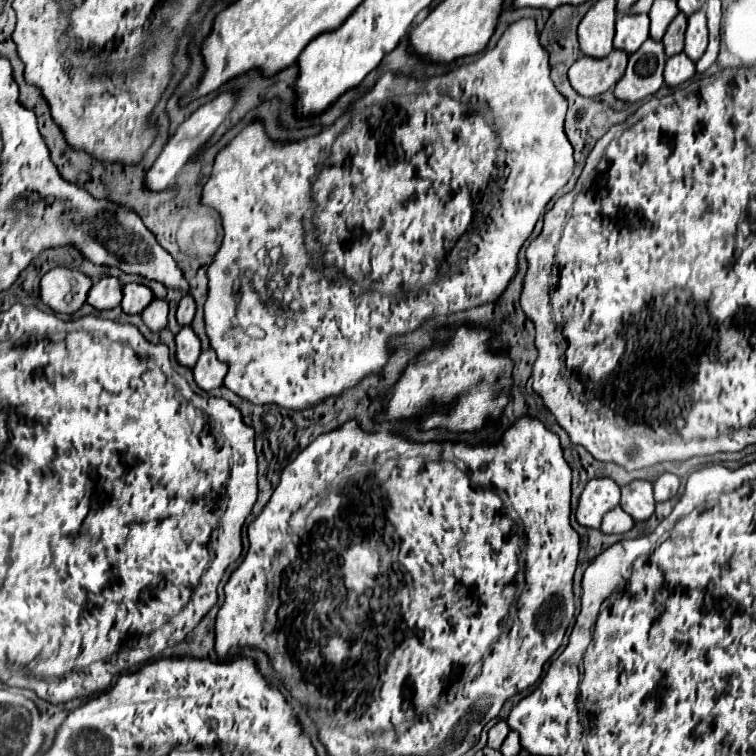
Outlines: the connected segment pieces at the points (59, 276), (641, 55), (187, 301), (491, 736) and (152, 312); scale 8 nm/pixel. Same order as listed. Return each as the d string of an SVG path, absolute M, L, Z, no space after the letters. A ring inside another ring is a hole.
M64 266L52 268L40 280L40 300L50 306L54 312L70 314L86 302L86 294L92 286L92 278L80 270L70 270ZM66 294L72 294L72 300L66 300Z
M648 38L634 54L630 54L628 68L614 86L614 96L622 102L638 102L660 90L664 84L664 62L664 44Z
M190 294L182 296L180 304L178 304L178 312L176 312L176 318L178 318L178 324L180 326L186 326L192 322L194 318L194 312L196 312L196 306L194 306L194 298Z
M500 720L500 722L498 722L496 726L492 726L490 732L488 732L488 746L490 746L490 748L500 748L502 742L504 742L504 738L508 736L508 732L510 732L510 726L506 724L506 720Z
M154 298L142 312L142 320L154 332L158 332L166 326L166 316L168 316L168 302L160 300L160 298Z

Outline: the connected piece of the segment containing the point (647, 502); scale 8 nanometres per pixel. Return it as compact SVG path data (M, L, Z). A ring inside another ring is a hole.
M634 480L632 484L622 488L622 502L620 506L636 520L648 520L654 514L654 494L652 494L652 482L648 480Z

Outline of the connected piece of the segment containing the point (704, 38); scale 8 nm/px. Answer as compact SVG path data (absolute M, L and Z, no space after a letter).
M698 10L688 18L686 28L686 46L684 52L690 56L692 62L700 60L700 56L706 52L708 46L708 28L706 28L706 12Z

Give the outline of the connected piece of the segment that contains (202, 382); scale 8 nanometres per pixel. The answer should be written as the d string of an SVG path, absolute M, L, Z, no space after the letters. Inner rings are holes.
M210 348L210 350L204 350L204 352L200 354L200 358L198 358L196 366L192 368L192 372L194 372L196 384L198 384L202 390L210 392L210 390L222 386L222 380L224 380L224 376L226 376L226 368L228 368L228 366L226 366L224 362L220 362L220 360L216 358L216 352Z

